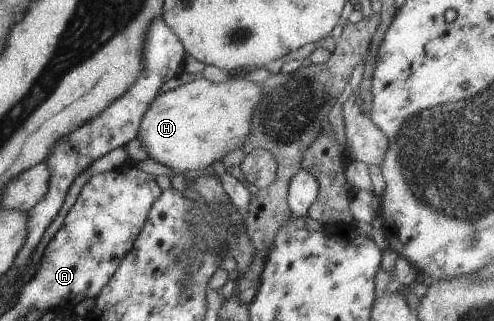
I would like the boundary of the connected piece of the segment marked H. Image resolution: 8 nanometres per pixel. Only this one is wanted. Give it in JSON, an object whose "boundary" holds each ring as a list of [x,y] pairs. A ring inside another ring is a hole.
{"boundary":[[[199,76],[192,82],[175,86],[173,90],[156,95],[146,112],[143,112],[136,138],[140,138],[146,148],[147,158],[152,158],[154,162],[159,162],[174,172],[195,174],[210,171],[210,164],[220,161],[228,151],[241,147],[247,139],[251,116],[262,93],[260,84],[248,79],[228,78],[223,83],[213,83]]]}

